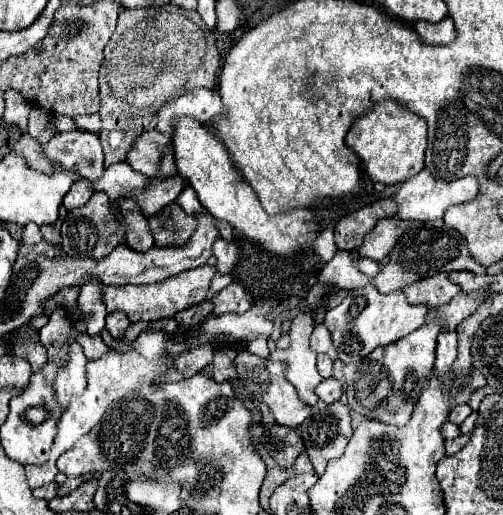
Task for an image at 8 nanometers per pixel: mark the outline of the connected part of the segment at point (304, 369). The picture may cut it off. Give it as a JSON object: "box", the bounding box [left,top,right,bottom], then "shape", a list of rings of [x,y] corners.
{"box":[269,301,323,407],"shape":[[[301,301],[297,309],[299,313],[291,319],[289,347],[273,351],[269,359],[285,363],[285,379],[297,389],[301,401],[313,407],[319,401],[319,397],[313,391],[323,381],[315,369],[317,355],[309,349],[309,335],[313,331],[313,313],[305,301]]]}

